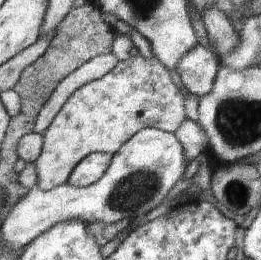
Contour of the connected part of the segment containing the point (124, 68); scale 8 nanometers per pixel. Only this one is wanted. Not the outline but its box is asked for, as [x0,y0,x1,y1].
[34,56,185,191]

